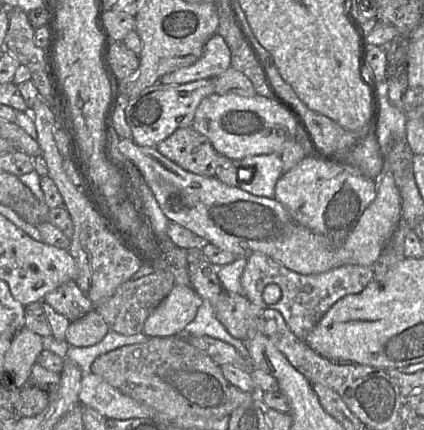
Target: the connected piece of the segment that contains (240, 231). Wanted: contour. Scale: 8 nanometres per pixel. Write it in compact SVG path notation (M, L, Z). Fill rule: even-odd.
M120 139L118 149L124 156L122 158L129 160L138 168L160 209L170 222L178 223L237 257L260 252L303 275L318 274L348 264L373 266L402 217L401 194L393 174L385 170L385 163L381 177L374 180L376 182L375 199L362 213L345 243L342 246L334 246L326 236L294 221L285 207L274 198L254 196L238 187L227 186L216 177L204 177L188 172L161 155L156 147L139 146L132 140Z

